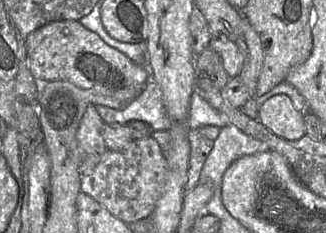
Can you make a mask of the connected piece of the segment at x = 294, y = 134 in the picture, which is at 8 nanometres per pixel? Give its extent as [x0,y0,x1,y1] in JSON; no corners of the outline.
[257,95,306,140]

